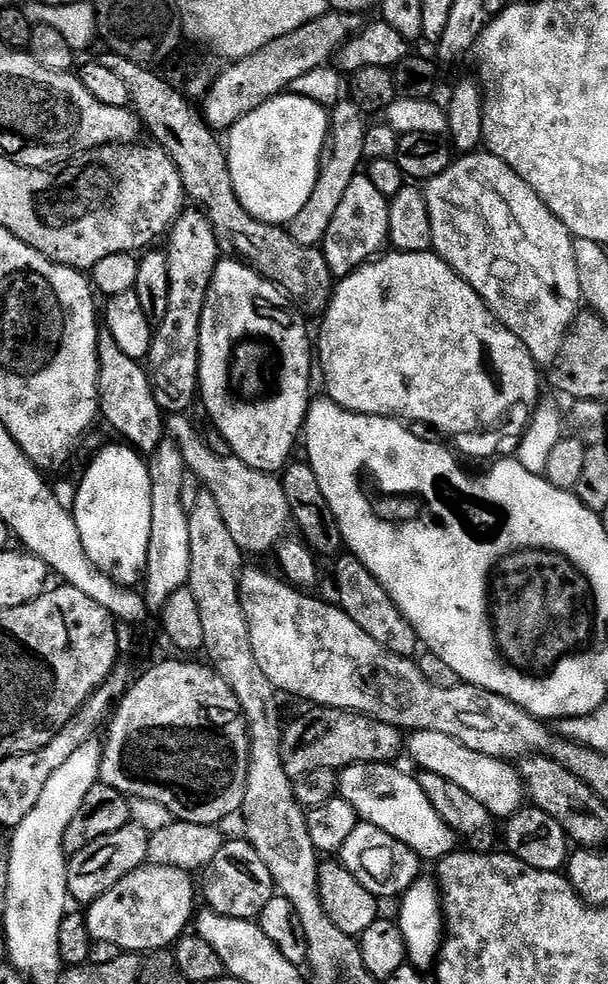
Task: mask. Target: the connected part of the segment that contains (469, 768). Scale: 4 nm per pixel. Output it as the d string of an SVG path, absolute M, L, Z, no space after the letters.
M413 729L407 735L404 748L406 754L408 752L413 762L424 771L442 778L443 783L458 786L464 793L472 793L472 796L482 805L489 803L488 795L504 797L510 786L510 778L515 774L517 777L518 774L517 769L511 763L474 752L462 745L460 741L446 734L440 734L440 732Z

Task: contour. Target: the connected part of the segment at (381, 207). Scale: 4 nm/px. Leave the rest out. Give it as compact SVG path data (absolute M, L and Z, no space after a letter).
M358 174L352 179L342 202L338 205L338 211L334 213L334 218L330 222L330 230L326 230L322 251L336 278L343 278L356 272L363 264L379 257L389 247L389 197L387 195L384 197L379 186L364 175Z

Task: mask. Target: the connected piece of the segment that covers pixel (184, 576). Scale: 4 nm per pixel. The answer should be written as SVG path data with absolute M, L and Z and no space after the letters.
M163 442L158 446L158 450L151 453L150 463L148 465L148 473L152 479L152 517L150 518L150 546L148 547L148 566L146 569L146 579L143 581L142 587L143 595L146 597L149 609L160 610L163 609L164 604L170 598L170 594L179 593L181 589L188 583L188 575L190 574L190 522L188 521L189 509L186 507L186 500L184 504L184 492L180 487L184 484L184 474L186 475L186 467L184 465L183 454L179 447L174 442Z

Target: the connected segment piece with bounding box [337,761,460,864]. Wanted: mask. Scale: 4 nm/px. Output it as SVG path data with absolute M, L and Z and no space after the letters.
M389 761L345 765L337 775L337 793L353 806L361 821L378 826L387 835L414 851L421 861L434 864L451 856L459 849L459 835L430 836L432 820L426 814L432 814L434 822L440 826L445 826L446 822L423 786L412 775L396 766Z

